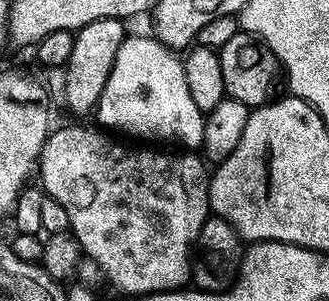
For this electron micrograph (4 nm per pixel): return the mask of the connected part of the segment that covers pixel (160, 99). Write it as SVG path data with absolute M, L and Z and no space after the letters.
M131 34L120 45L96 108L97 122L111 132L127 131L138 141L159 139L162 145L179 143L182 149L201 148L204 112L192 101L192 93L188 93L184 62L159 39L146 35Z

